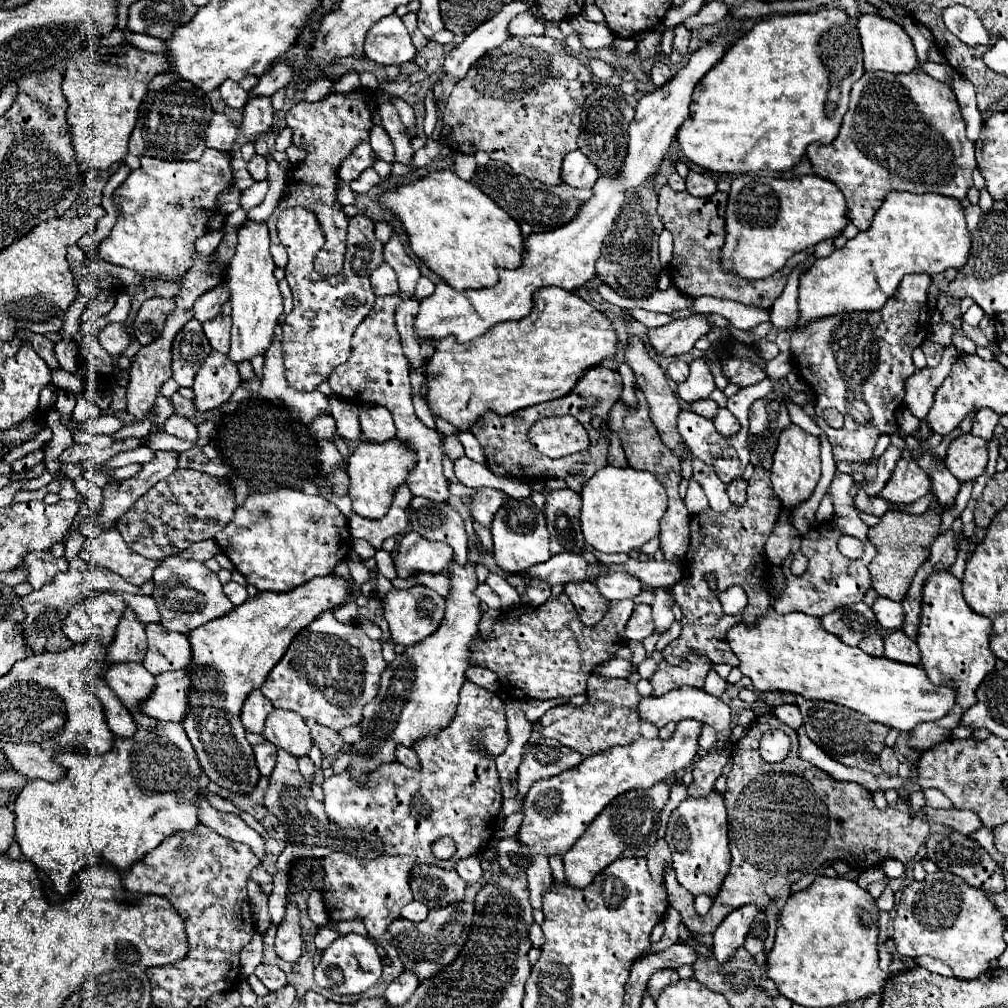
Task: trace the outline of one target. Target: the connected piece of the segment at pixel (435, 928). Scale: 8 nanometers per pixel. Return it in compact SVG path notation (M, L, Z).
M453 903L441 909L429 911L429 917L421 923L399 919L389 927L389 933L393 935L393 945L399 951L403 969L415 971L415 975L419 975L419 979L423 981L423 979L429 979L431 975L437 975L443 967L451 965L457 959L459 951L467 941L471 923L473 923L473 905Z

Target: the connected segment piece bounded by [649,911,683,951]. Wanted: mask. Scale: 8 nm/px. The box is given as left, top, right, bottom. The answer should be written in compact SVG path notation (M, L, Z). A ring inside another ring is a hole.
M667 911L665 917L663 917L663 925L665 925L665 935L661 937L659 943L651 945L649 951L659 951L659 949L667 949L671 947L673 943L679 941L679 927L681 927L681 917L677 911Z

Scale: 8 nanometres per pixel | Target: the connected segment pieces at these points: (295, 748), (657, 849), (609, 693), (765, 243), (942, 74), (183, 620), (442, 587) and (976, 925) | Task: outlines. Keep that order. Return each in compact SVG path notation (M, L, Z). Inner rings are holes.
M273 709L271 715L265 719L265 731L263 735L277 747L289 751L295 757L307 755L311 749L311 733L309 727L305 725L301 715L293 715L291 711L283 709Z
M657 839L657 843L651 847L649 855L647 855L647 865L649 865L649 873L655 879L655 883L663 885L665 879L665 869L671 867L671 851L665 843L665 839Z
M593 671L587 679L587 701L581 707L569 703L553 707L535 723L541 737L551 737L589 757L613 745L627 745L639 737L639 691L629 679L603 679Z
M739 175L731 183L725 211L727 233L721 247L721 267L745 279L771 277L793 253L833 237L845 229L847 221L845 197L827 179L817 175L797 179Z
M927 61L927 63L923 63L923 65L921 65L921 69L923 69L927 75L931 75L933 79L937 79L937 81L951 83L953 69L951 69L949 65L939 65L939 63L931 63L931 61Z
M171 555L171 557L163 559L163 563L155 569L153 583L155 583L153 599L161 613L161 625L167 631L177 631L177 633L189 635L195 627L199 627L207 621L219 619L235 609L235 605L223 593L223 585L219 581L217 573L207 569L199 561L185 561L181 557Z
M439 573L439 575L411 575L411 577L421 581L423 585L427 585L431 589L435 589L443 597L449 593L449 579L443 573Z
M949 871L931 873L923 881L913 881L903 889L897 905L897 917L893 921L897 955L893 957L891 973L905 969L899 957L929 955L949 965L955 977L975 979L1005 951L1007 943L1003 941L1003 931L1003 913L981 889L963 883L963 879L951 875Z

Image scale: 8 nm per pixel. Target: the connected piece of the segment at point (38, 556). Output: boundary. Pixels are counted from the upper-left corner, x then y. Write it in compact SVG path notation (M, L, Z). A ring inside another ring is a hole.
M49 551L27 553L23 557L23 565L27 569L27 583L33 589L41 589L45 583L49 583L55 577L55 573L69 569L67 559L55 559Z

